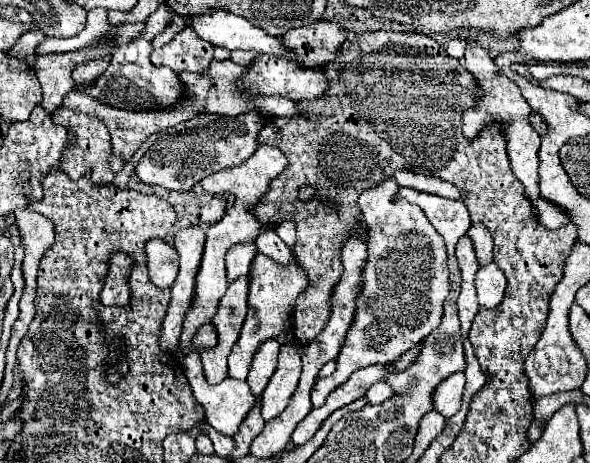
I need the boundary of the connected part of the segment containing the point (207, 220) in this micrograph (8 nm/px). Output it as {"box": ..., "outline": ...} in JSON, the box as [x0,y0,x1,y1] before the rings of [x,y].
{"box":[200,196,226,224],"outline":[[[214,196],[214,198],[202,208],[200,220],[202,220],[204,224],[214,224],[214,222],[222,220],[224,212],[226,212],[226,200],[224,200],[222,196]]]}

